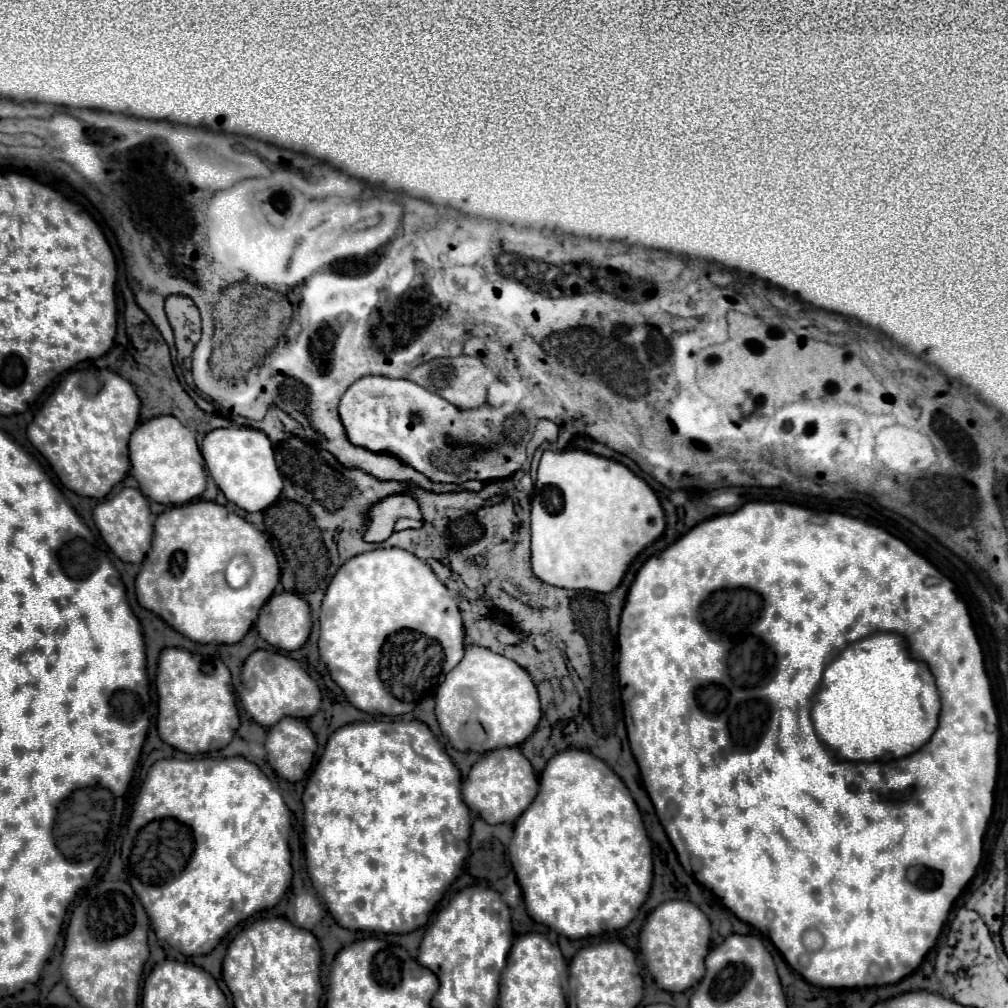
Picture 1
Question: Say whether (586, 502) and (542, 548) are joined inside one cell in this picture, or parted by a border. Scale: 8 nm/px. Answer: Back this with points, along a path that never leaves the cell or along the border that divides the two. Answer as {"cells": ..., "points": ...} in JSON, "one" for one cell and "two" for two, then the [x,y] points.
{"cells":"one","points":[[560,524]]}

